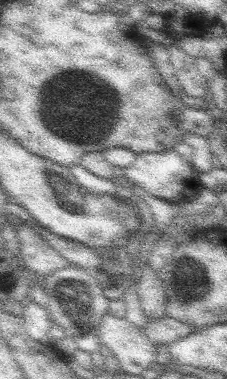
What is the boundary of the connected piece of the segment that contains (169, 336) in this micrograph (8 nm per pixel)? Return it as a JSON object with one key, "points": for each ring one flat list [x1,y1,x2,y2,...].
{"points":[[172,317,148,319,148,323,142,331,146,333,146,339,150,339,156,347,168,347,170,343,194,333,194,329,190,325,184,325,182,321,176,321]]}

